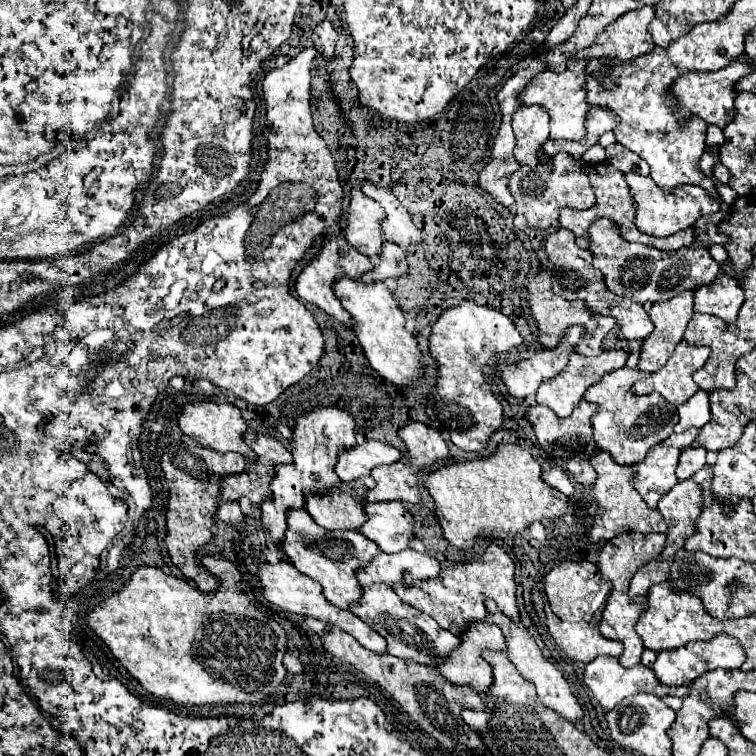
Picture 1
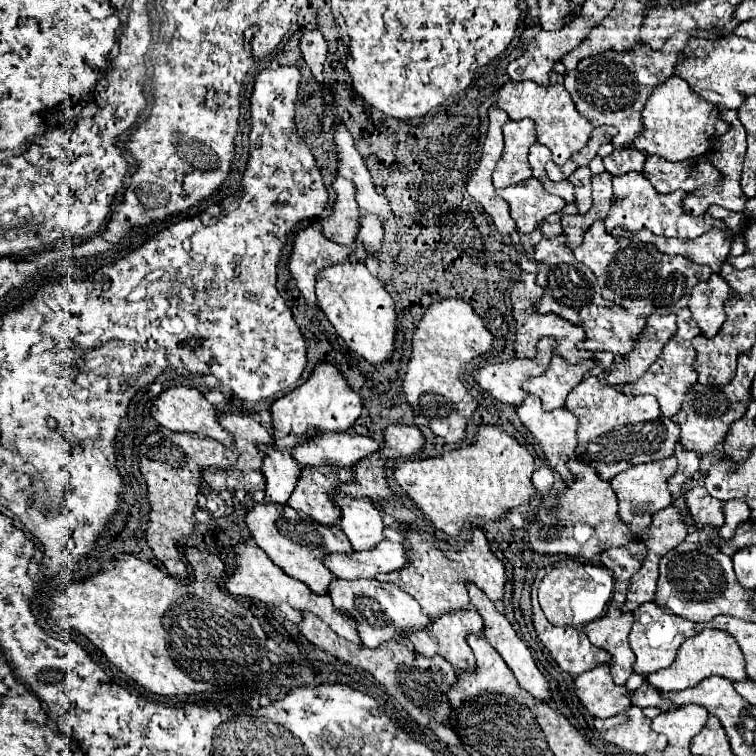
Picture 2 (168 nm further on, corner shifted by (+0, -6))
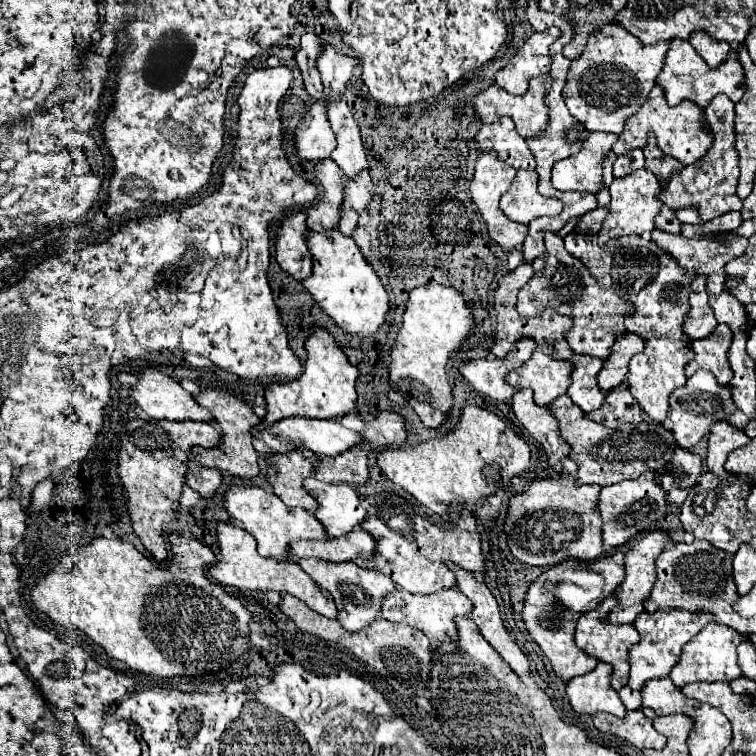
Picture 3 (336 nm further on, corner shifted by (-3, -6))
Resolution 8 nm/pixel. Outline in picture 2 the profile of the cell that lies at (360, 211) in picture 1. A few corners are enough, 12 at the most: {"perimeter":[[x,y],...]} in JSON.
{"perimeter":[[335,176],[325,238],[351,248],[359,228],[353,182]]}

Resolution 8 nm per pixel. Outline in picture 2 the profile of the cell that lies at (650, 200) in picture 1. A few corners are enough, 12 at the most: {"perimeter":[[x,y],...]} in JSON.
{"perimeter":[[639,172],[613,178],[605,230],[651,230],[693,240],[715,220],[739,234],[741,212],[701,216],[681,208],[685,192],[659,194]]}

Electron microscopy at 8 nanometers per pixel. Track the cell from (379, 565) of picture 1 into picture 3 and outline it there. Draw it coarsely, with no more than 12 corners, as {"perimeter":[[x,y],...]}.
{"perimeter":[[362,528],[324,542],[298,540],[294,560],[370,560],[376,538]]}

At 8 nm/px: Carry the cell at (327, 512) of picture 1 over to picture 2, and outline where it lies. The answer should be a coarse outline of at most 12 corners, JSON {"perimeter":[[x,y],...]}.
{"perimeter":[[301,466],[287,500],[319,524],[337,524],[329,492],[337,466]]}

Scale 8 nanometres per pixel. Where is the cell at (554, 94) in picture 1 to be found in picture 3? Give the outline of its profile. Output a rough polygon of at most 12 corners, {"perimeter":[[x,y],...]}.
{"perimeter":[[552,78],[530,80],[528,92],[512,96],[494,84],[474,100],[486,124],[504,116],[524,138],[548,128],[544,102]]}

